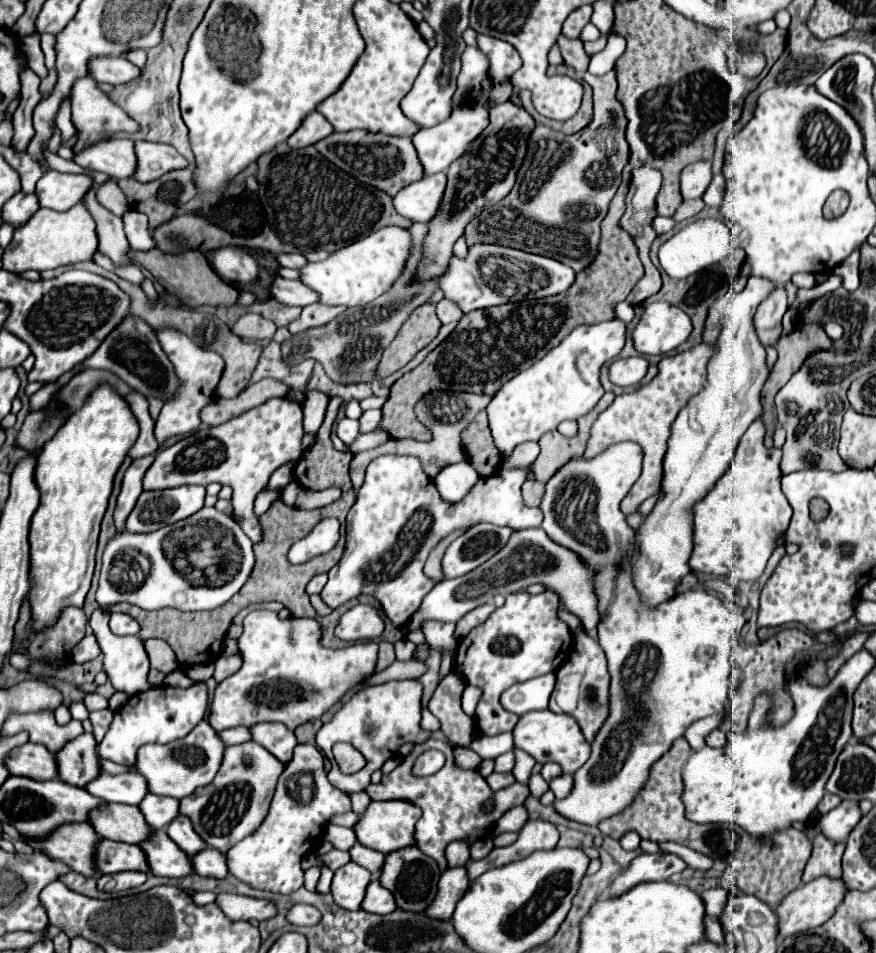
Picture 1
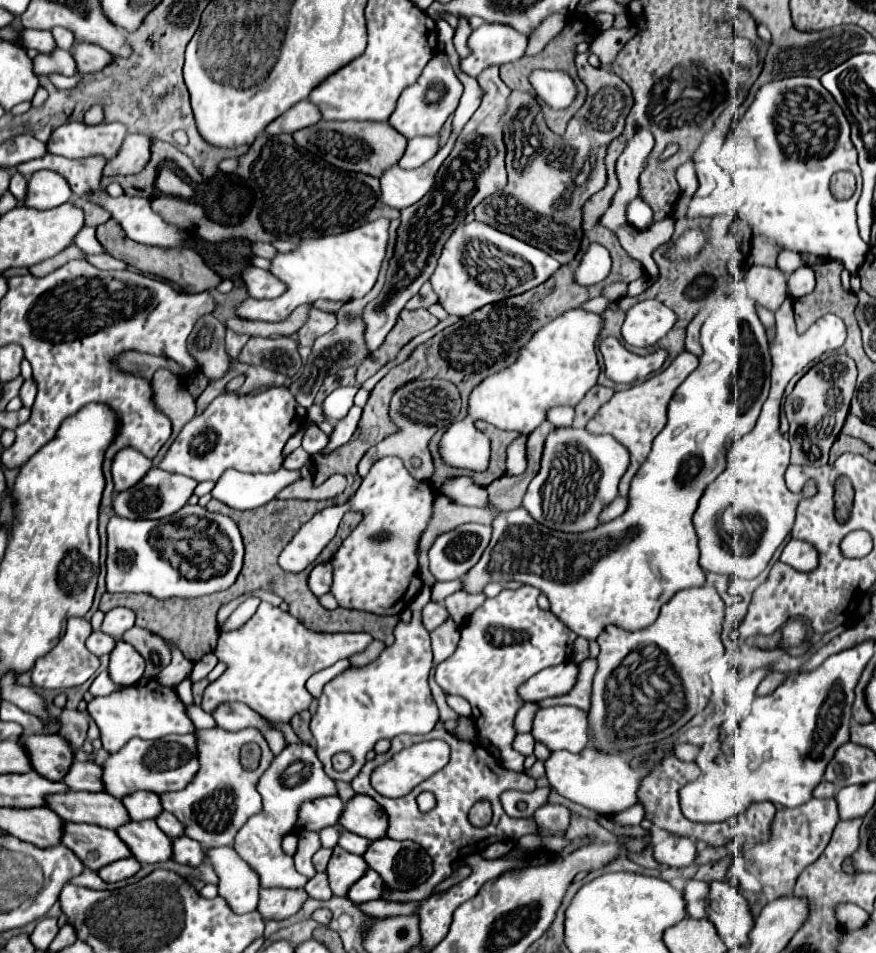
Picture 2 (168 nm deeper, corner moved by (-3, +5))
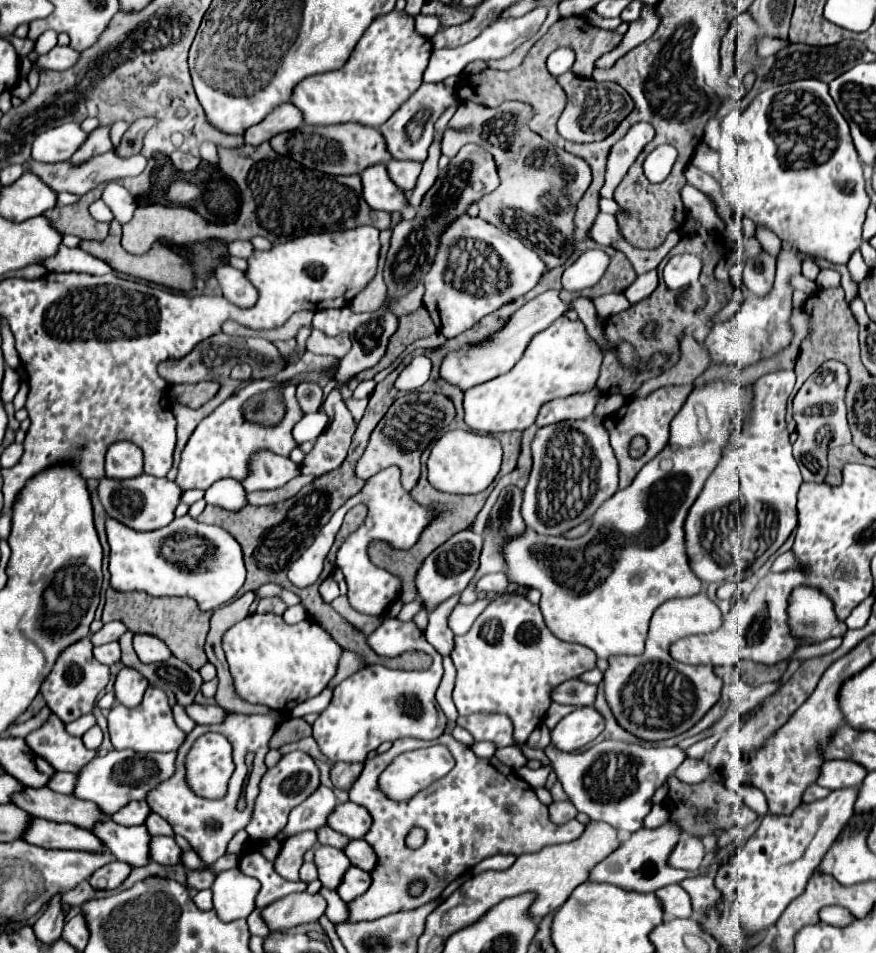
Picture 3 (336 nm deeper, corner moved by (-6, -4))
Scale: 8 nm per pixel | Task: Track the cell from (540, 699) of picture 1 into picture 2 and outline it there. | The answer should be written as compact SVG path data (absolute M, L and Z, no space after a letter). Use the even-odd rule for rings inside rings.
M563 662L559 666L545 668L531 676L523 686L519 686L517 694L523 702L539 702L549 696L559 696L571 690L571 684L575 684L577 678L577 664L575 662Z

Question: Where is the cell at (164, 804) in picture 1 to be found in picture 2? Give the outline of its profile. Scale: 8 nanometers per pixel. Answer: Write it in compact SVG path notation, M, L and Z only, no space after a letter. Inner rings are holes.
M139 792L139 794L129 794L123 800L123 806L127 806L131 820L141 822L141 820L155 820L163 812L163 804L159 794L155 792Z

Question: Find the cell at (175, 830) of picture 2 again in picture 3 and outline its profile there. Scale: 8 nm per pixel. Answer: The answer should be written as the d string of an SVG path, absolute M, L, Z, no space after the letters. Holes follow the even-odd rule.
M150 813L144 825L146 825L146 829L148 829L150 835L174 835L170 823L166 823L166 821L164 821L160 815L156 815L156 813Z

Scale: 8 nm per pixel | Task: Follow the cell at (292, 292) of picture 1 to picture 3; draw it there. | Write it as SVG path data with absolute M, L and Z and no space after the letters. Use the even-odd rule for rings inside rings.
M218 265L214 269L214 277L222 289L222 295L240 305L240 307L252 307L258 299L258 291L254 291L254 287L250 287L250 281L246 279L246 275L230 265Z

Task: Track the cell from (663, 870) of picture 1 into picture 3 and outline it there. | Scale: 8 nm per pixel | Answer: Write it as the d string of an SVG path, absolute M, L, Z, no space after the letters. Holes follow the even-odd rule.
M686 835L678 841L678 845L674 847L672 855L670 855L670 865L676 869L698 869L702 865L706 851L702 845L700 837L694 835Z

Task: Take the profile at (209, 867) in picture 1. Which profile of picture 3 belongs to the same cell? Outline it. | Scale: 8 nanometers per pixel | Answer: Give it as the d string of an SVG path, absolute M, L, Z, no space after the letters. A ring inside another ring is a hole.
M156 835L150 841L150 859L160 865L176 865L180 863L182 849L176 845L174 837Z

